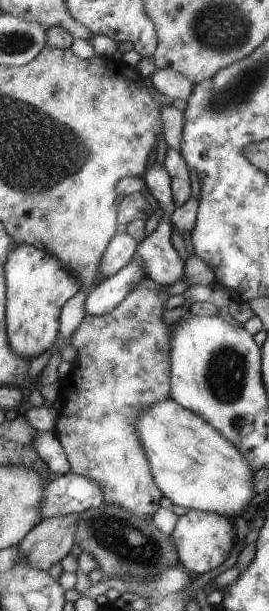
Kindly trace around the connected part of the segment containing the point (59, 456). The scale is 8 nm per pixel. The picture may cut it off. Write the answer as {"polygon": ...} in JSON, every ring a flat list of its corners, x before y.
{"polygon":[[54,431,38,432,33,438,32,447,46,463,51,476,60,476,69,472,69,462,64,448,61,447]]}

